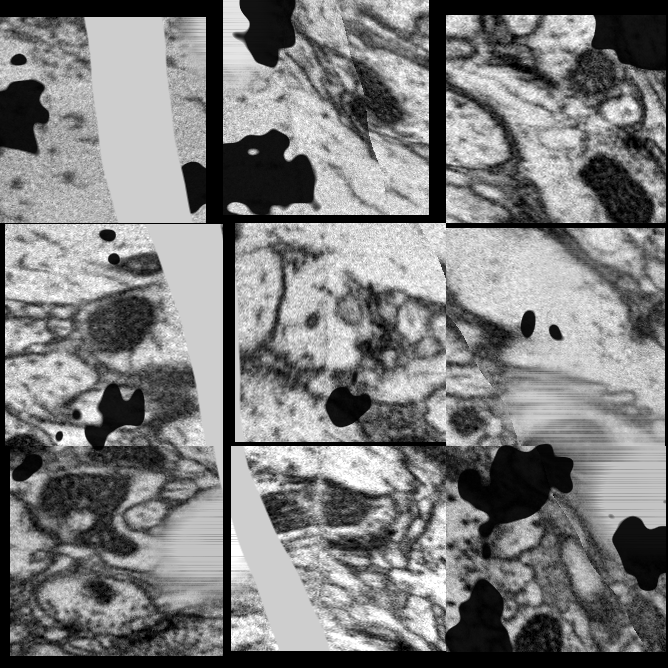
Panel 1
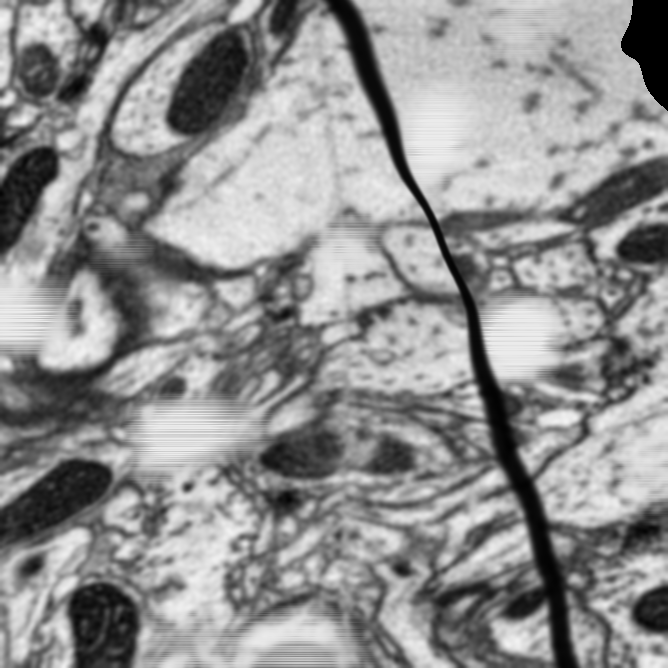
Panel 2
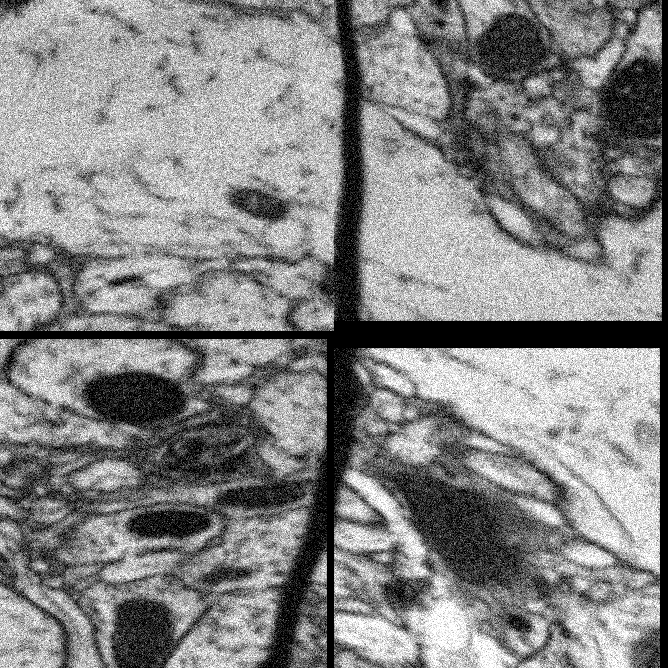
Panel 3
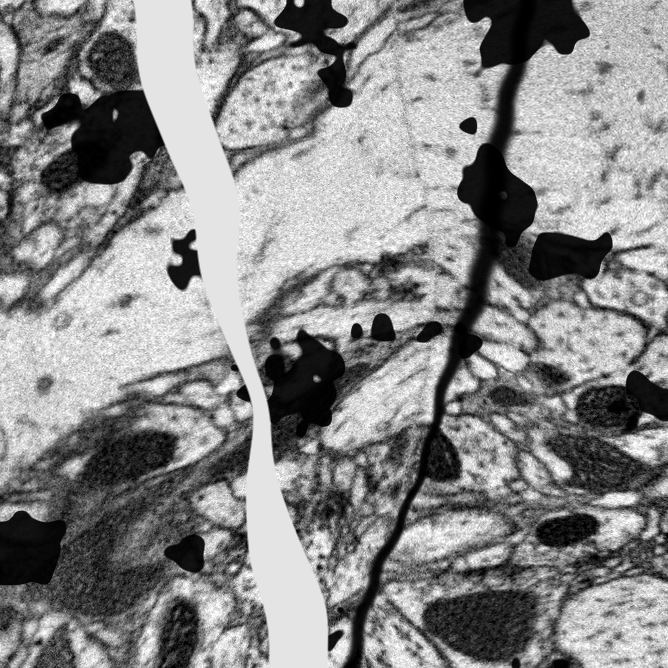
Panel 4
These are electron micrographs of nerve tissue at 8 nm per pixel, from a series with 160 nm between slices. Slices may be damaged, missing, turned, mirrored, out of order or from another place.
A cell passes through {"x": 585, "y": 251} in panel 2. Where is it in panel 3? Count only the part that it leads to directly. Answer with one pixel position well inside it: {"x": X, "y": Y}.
{"x": 17, "y": 304}

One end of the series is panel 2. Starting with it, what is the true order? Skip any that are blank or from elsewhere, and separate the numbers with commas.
2, 1, 4, 3

